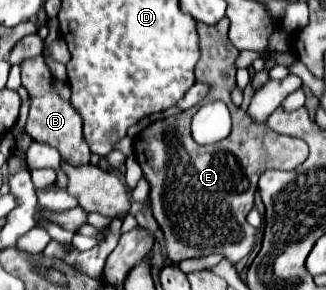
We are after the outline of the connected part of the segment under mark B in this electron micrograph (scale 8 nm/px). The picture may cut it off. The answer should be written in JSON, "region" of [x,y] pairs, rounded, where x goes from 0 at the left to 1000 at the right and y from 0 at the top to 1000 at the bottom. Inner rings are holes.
{"region":[[[113,193],[107,207],[83,207],[64,221],[64,276],[71,297],[83,303],[89,331],[95,331],[95,366],[89,366],[89,407],[83,407],[83,434],[77,455],[83,469],[95,469],[113,490],[138,490],[156,497],[181,517],[181,531],[212,552],[218,566],[267,566],[273,559],[273,503],[255,483],[255,455],[248,455],[248,400],[242,386],[218,366],[218,352],[193,345],[163,290],[163,255],[150,241],[150,228],[138,221],[132,193]]]}

